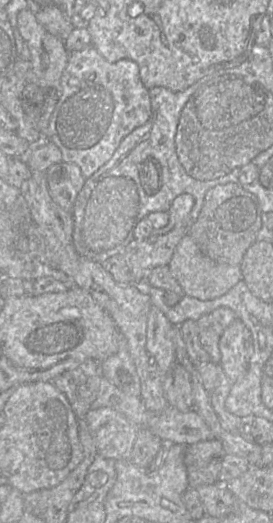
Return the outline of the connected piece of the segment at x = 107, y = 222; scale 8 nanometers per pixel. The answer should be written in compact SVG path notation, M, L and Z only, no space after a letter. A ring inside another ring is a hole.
M202 78L180 92L165 87L149 89L151 116L142 126L135 128L120 143L111 159L85 180L73 209L73 244L77 253L103 264L110 257L123 253L134 239L134 230L140 220L153 212L168 212L173 200L181 194L194 197L194 206L186 220L187 228L197 220L204 205L206 193L218 185L237 183L240 168L223 177L200 181L187 174L181 165L175 147L175 135L181 111L190 96L207 80ZM152 160L158 170L159 188L152 194L145 192L139 171L144 162Z

